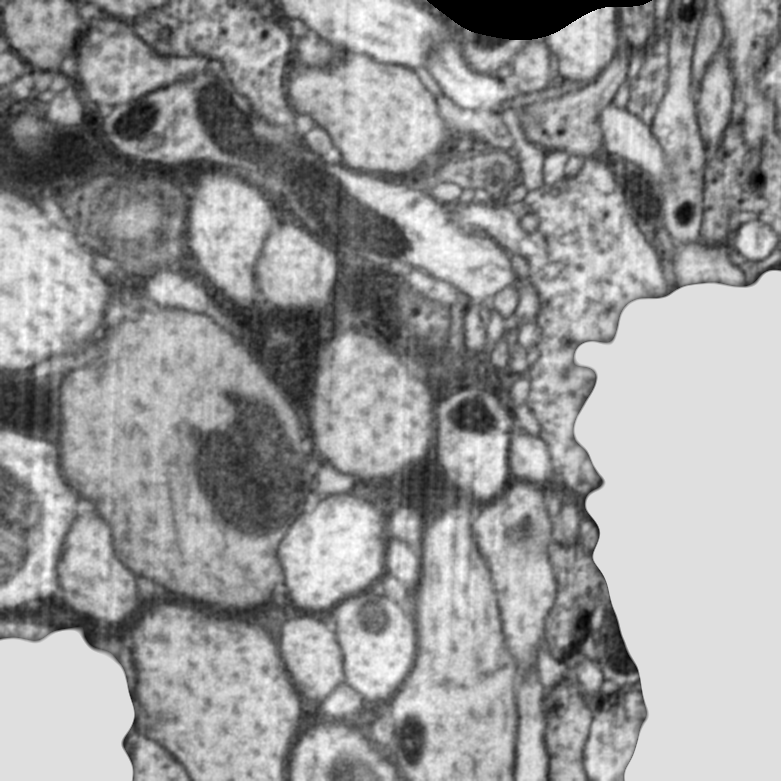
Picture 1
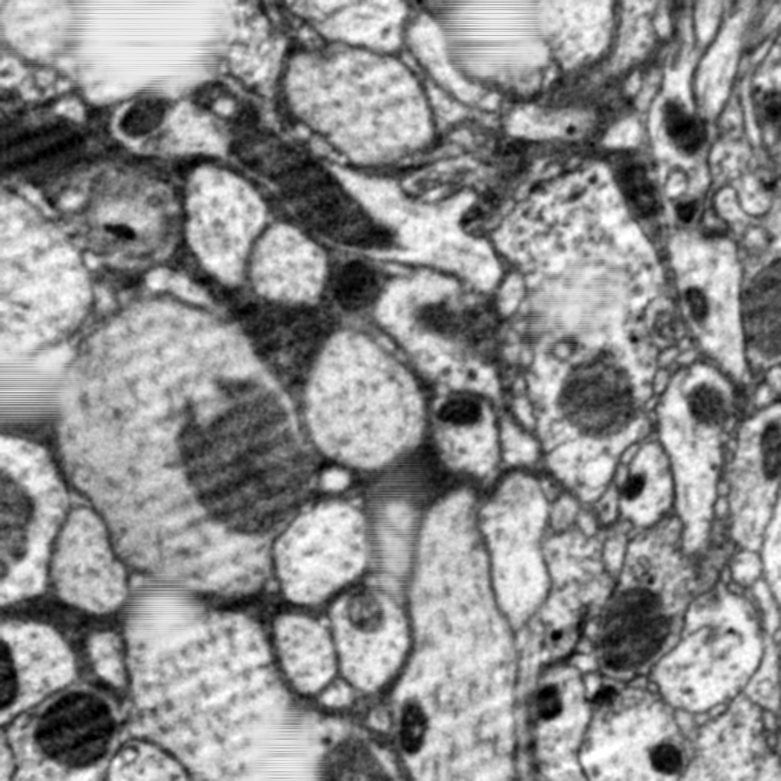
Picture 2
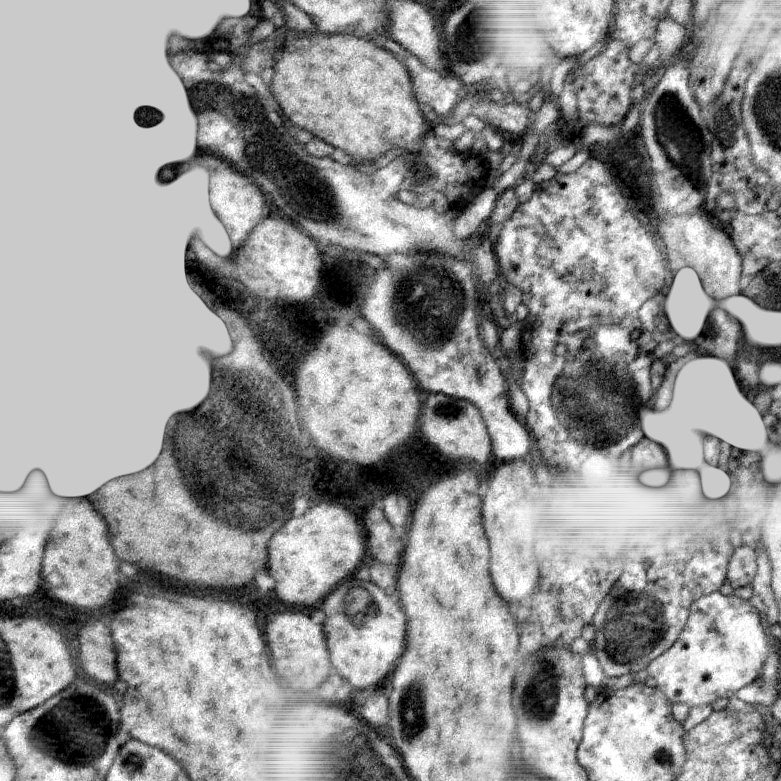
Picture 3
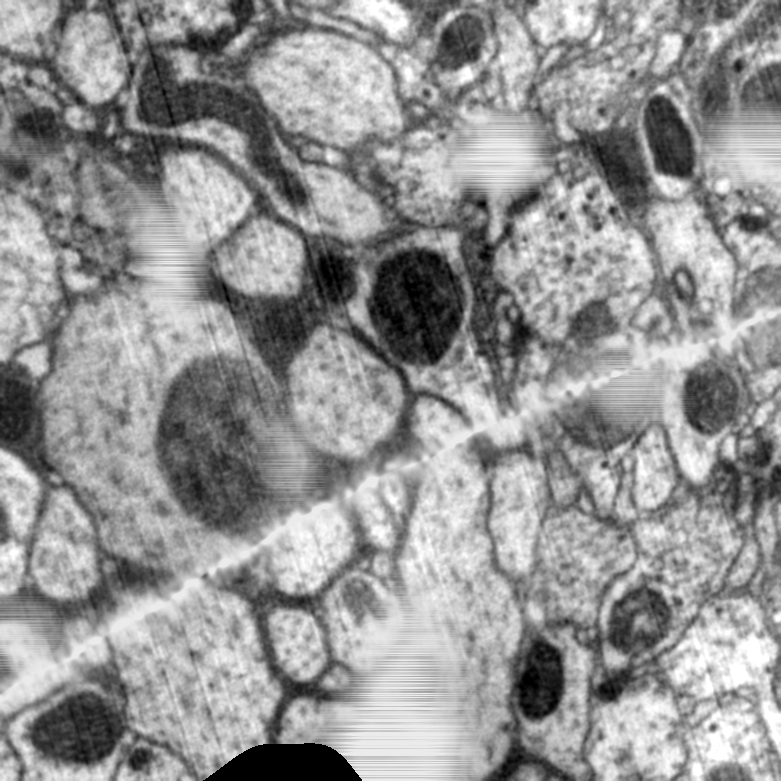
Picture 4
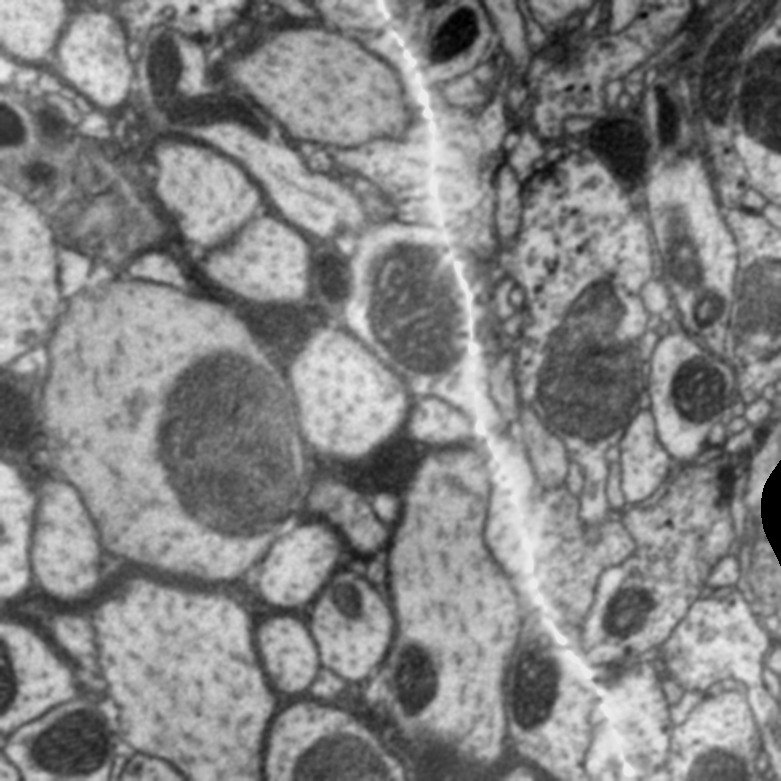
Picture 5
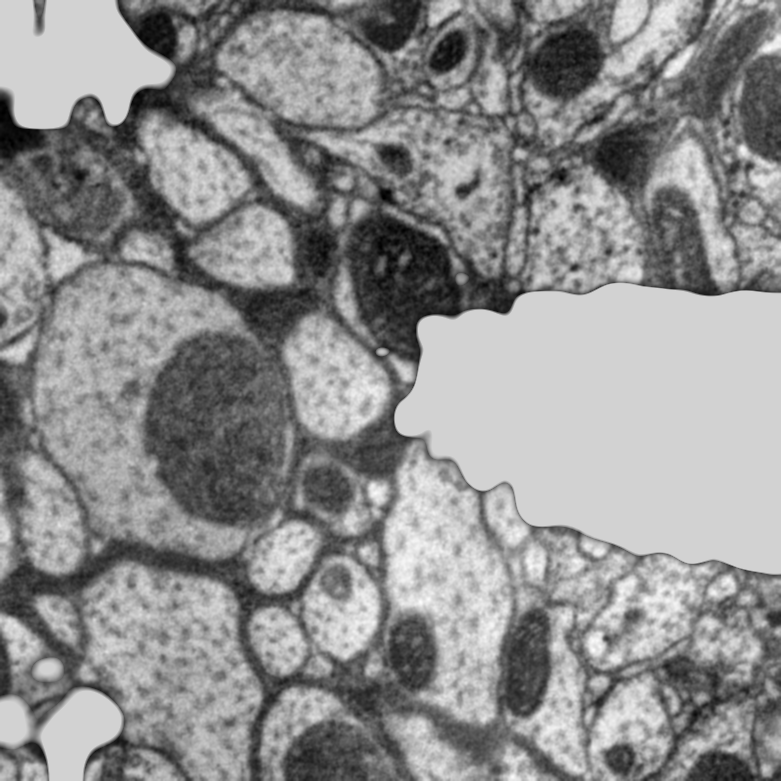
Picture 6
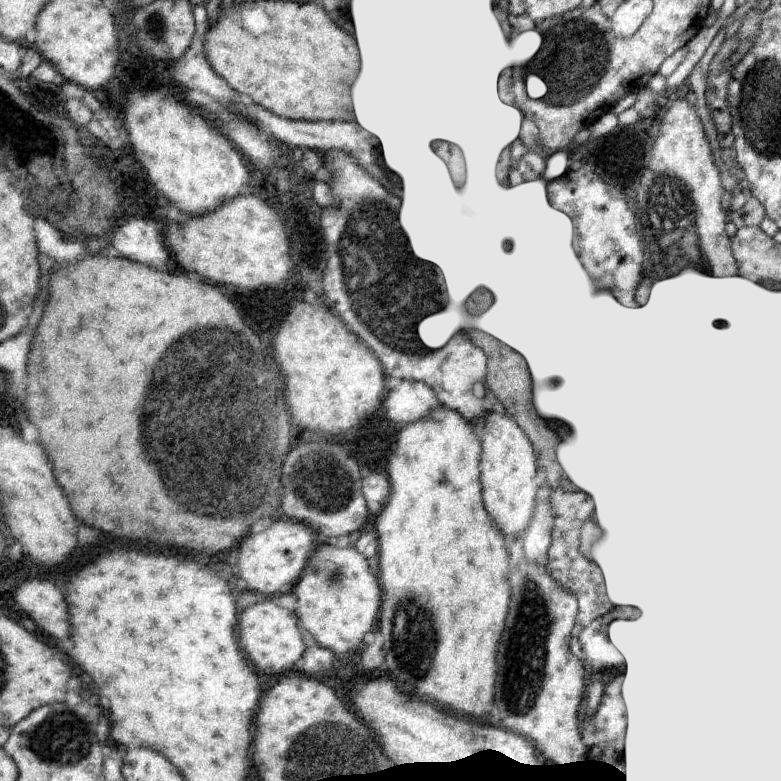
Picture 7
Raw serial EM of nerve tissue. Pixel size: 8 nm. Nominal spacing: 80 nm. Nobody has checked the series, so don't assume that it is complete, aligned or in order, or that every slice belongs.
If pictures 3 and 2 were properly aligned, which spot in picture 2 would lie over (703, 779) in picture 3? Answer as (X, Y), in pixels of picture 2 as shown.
(703, 779)

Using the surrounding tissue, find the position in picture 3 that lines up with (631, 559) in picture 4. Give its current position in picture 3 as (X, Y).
(625, 562)

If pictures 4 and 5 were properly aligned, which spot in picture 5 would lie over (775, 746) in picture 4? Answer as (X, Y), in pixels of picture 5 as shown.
(766, 739)

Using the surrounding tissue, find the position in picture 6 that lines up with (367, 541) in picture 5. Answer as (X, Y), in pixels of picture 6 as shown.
(364, 531)

